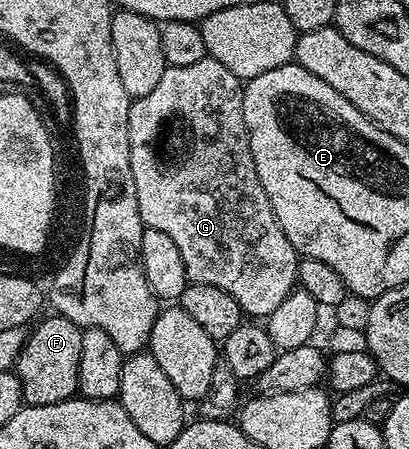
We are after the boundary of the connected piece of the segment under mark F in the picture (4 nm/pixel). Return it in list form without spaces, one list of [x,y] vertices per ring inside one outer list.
[[[51,313],[48,319],[42,319],[30,328],[17,364],[17,374],[23,386],[23,401],[28,407],[57,405],[72,398],[79,389],[81,337],[84,328],[58,313]]]

